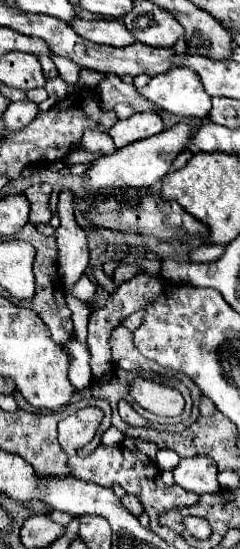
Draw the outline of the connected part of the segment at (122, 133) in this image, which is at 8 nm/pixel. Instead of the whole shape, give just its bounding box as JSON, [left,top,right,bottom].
[109,112,163,148]

